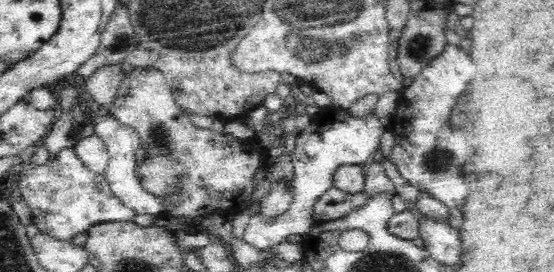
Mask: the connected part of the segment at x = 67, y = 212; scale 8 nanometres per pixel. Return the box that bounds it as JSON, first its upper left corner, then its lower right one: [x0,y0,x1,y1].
[17,147,136,241]

